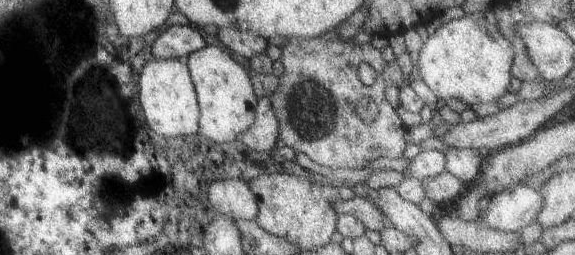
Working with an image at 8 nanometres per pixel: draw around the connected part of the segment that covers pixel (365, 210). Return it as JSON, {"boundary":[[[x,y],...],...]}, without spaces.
{"boundary":[[[337,195],[335,199],[332,199],[332,209],[334,209],[336,215],[352,215],[366,229],[379,232],[385,226],[382,212],[374,207],[370,200],[362,197],[355,196],[354,199],[344,200]]]}

